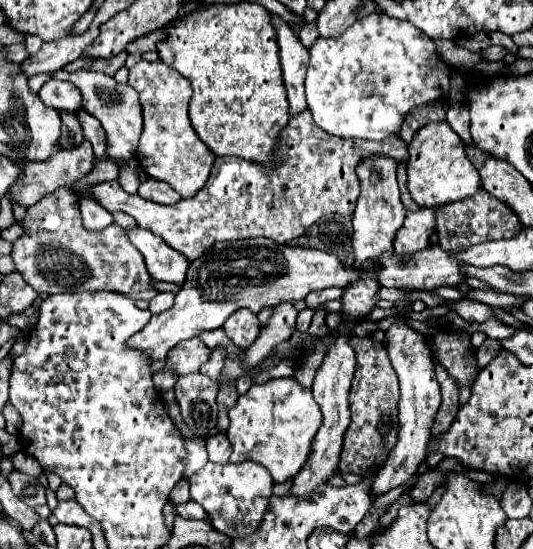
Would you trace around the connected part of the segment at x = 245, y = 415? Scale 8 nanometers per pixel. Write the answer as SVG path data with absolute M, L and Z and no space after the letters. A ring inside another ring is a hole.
M293 377L269 379L255 383L245 395L239 395L237 403L229 409L231 425L227 439L231 443L231 461L255 461L267 467L277 483L295 477L307 461L311 441L321 427L321 411L311 395L311 389L303 387Z

